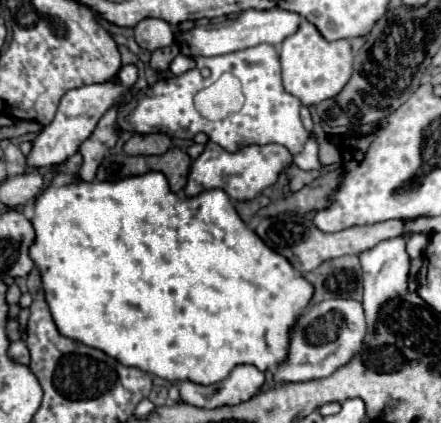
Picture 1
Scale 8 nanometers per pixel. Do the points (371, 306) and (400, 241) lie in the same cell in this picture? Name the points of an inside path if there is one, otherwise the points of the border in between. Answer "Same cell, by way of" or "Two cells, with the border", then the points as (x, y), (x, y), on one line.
Same cell, by way of (395, 268)

